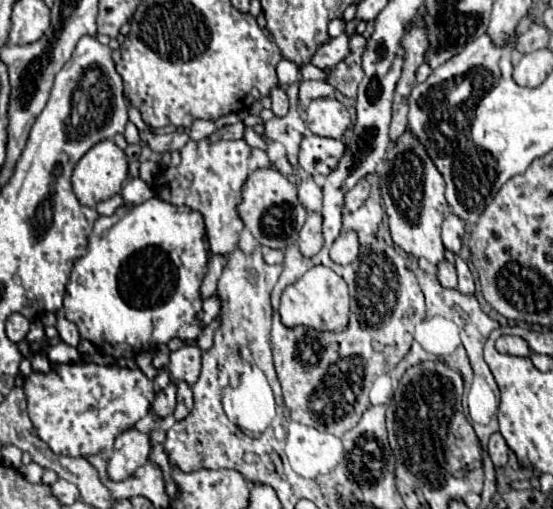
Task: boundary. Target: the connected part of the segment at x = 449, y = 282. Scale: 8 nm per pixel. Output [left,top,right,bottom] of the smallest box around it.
[437,260,457,288]

